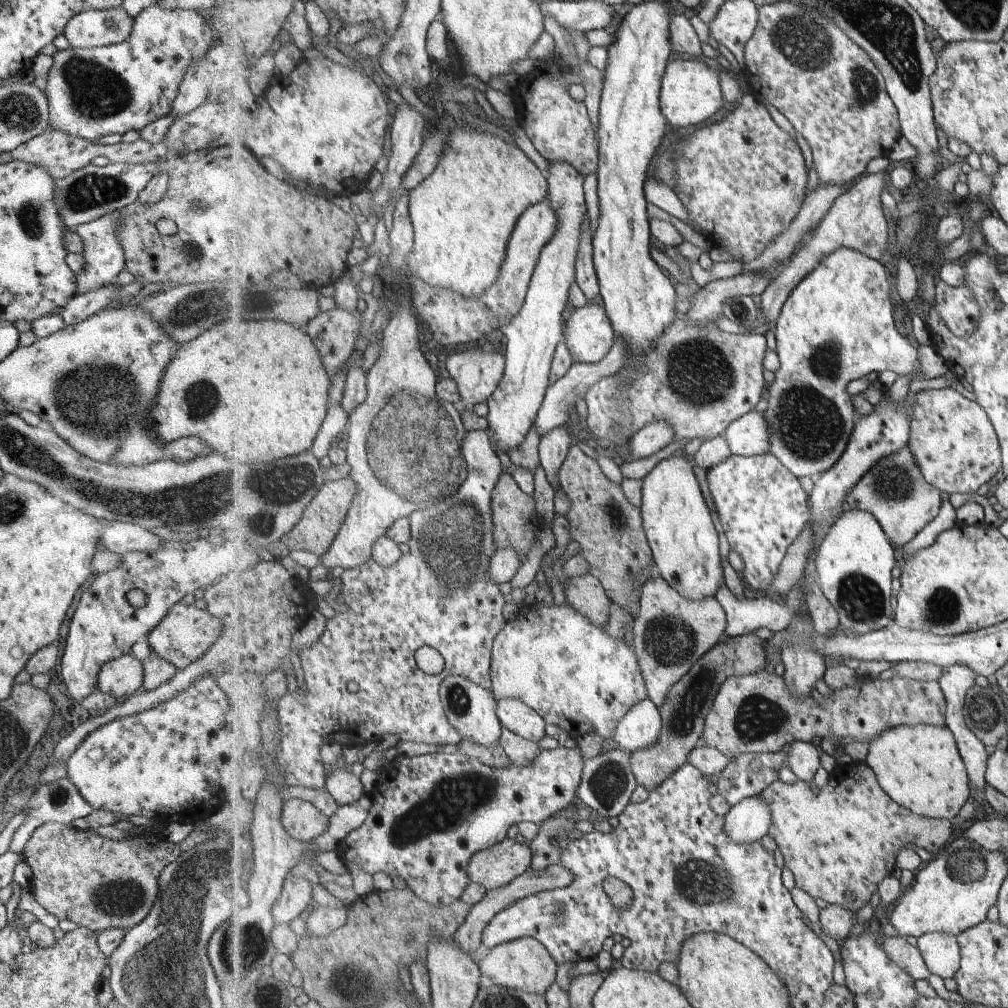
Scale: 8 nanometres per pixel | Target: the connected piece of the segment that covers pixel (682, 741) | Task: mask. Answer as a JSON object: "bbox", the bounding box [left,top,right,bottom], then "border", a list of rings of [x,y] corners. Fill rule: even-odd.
{"bbox":[632,633,767,791],"border":[[[750,633],[724,638],[709,649],[670,690],[667,700],[660,706],[663,728],[659,740],[652,747],[636,750],[632,754],[632,767],[639,785],[654,791],[688,762],[690,752],[704,733],[706,717],[710,716],[721,685],[728,678],[750,675],[765,668],[767,662],[764,642]]]}

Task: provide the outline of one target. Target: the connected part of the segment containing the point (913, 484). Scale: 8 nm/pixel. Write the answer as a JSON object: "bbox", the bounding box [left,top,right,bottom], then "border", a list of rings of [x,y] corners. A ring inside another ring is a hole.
{"bbox":[846,446,943,546],"border":[[[907,446],[897,454],[884,458],[875,465],[848,494],[846,509],[861,509],[875,515],[882,524],[893,545],[903,546],[911,542],[939,516],[943,496],[923,476]]]}

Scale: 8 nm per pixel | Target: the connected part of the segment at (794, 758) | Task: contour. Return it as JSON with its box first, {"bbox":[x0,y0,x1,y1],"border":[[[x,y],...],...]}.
{"bbox":[789,741,821,783],"border":[[[797,741],[791,744],[790,752],[790,766],[789,768],[802,781],[811,783],[817,770],[821,768],[819,762],[820,749],[815,747],[811,741]]]}

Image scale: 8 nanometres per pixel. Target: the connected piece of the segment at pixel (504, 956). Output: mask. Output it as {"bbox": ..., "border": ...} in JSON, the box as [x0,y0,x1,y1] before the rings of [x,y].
{"bbox":[478,937,558,995],"border":[[[523,937],[496,946],[478,965],[495,985],[519,989],[526,993],[545,995],[557,978],[558,962],[551,951],[539,939]]]}

